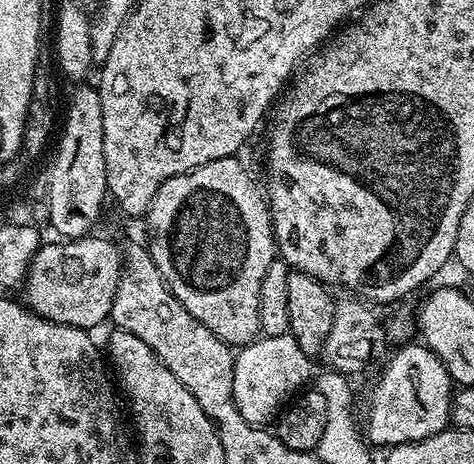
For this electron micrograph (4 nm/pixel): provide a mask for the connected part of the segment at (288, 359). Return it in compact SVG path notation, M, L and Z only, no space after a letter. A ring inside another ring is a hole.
M289 333L283 336L262 336L242 346L233 360L235 374L232 395L243 419L262 427L274 422L290 399L305 385L303 383L311 373L311 365L311 359Z

